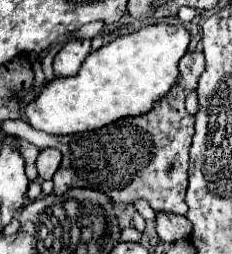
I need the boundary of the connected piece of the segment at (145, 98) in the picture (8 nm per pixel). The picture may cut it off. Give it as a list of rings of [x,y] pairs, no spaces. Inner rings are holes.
[[[168,23],[146,25],[134,33],[120,35],[112,43],[100,47],[98,51],[92,51],[74,77],[56,77],[50,83],[46,83],[40,95],[26,105],[24,109],[26,119],[30,127],[40,129],[44,133],[72,135],[80,131],[100,129],[112,121],[118,121],[120,117],[146,113],[152,107],[152,103],[164,97],[168,89],[174,85],[178,77],[178,61],[186,53],[188,43],[190,43],[190,35],[180,23],[178,25],[168,25]]]

